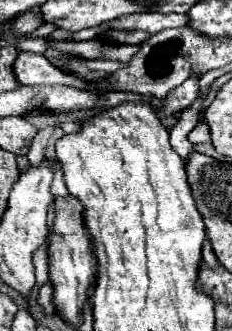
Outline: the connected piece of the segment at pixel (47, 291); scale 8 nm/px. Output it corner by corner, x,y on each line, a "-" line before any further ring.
47,280
47,282
41,286
37,304
39,304
47,314
53,314
53,312
55,312
55,306
53,306
53,284
51,284
51,280

